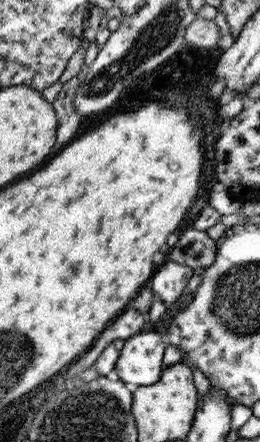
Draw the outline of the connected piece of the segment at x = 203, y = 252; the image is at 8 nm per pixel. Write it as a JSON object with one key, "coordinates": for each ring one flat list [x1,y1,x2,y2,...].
{"coordinates":[[189,229,173,242,173,250,166,259,177,264,190,265,191,268,209,267,216,259,216,240,205,231]]}

